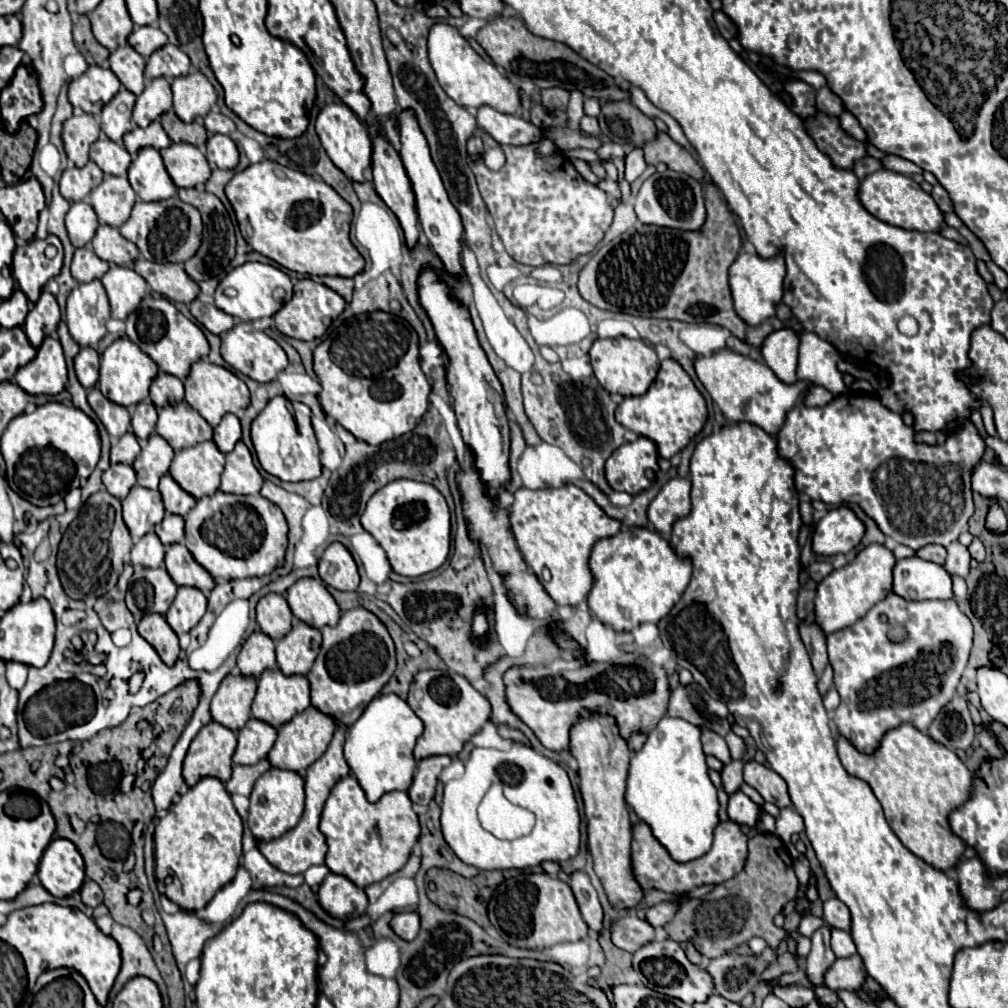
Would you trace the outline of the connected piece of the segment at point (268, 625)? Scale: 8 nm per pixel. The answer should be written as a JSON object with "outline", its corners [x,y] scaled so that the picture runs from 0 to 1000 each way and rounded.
{"outline":[[[266,588],[256,596],[254,614],[258,624],[270,634],[282,632],[282,628],[286,628],[286,624],[290,622],[288,600],[278,588]]]}

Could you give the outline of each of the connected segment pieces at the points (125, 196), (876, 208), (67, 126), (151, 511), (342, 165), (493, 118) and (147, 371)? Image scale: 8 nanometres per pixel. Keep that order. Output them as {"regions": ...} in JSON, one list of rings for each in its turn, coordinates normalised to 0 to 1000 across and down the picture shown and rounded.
{"regions":[[[[105,174],[103,180],[91,188],[87,197],[101,221],[119,225],[129,215],[135,191],[131,189],[125,174]]],[[[873,168],[853,180],[851,195],[857,207],[877,221],[907,229],[931,229],[935,223],[935,209],[931,207],[927,197],[919,189],[915,189],[915,186],[901,174]]],[[[77,112],[63,120],[62,142],[63,150],[75,166],[87,162],[87,148],[99,134],[99,122],[89,112]]],[[[131,483],[127,493],[121,497],[123,519],[127,521],[133,535],[139,535],[163,513],[163,501],[157,485]]],[[[323,104],[315,118],[313,118],[313,132],[325,152],[325,156],[329,158],[329,162],[343,174],[347,176],[351,182],[361,182],[361,170],[369,166],[369,136],[363,128],[363,124],[359,122],[359,118],[343,104],[337,104],[333,108],[327,108],[327,104]]],[[[486,104],[474,106],[474,124],[498,144],[522,144],[536,138],[536,128],[514,114],[492,110]]],[[[119,334],[99,352],[97,386],[109,398],[129,404],[129,402],[135,402],[147,394],[147,386],[149,386],[149,380],[155,374],[155,370],[157,370],[157,362],[137,342],[127,338],[127,334]]]]}

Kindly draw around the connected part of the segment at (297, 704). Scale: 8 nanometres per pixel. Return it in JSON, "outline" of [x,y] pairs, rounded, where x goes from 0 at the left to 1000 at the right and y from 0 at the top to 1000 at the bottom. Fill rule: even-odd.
{"outline":[[[266,664],[258,670],[256,686],[250,697],[254,713],[276,723],[306,701],[308,676],[302,670],[282,670],[278,664]]]}

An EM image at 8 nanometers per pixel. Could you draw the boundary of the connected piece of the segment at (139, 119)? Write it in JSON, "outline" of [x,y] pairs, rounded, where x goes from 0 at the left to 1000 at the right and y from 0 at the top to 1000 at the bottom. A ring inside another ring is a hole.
{"outline":[[[155,76],[145,82],[145,88],[137,94],[131,118],[135,124],[145,126],[149,120],[159,118],[171,106],[171,88],[165,76]]]}

